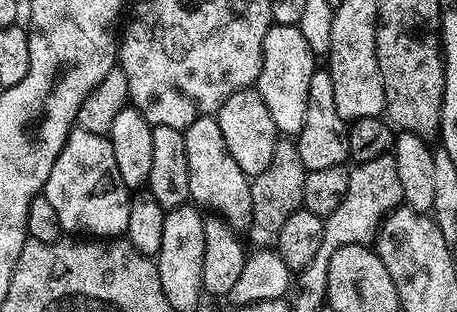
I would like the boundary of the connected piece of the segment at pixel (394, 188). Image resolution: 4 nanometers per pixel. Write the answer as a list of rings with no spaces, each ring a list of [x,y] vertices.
[[[394,156],[378,157],[368,161],[360,161],[351,169],[349,175],[349,191],[345,191],[345,199],[341,199],[341,207],[326,217],[323,223],[321,247],[317,247],[315,265],[325,267],[337,251],[337,247],[350,245],[371,245],[379,236],[379,228],[387,214],[404,204],[401,191],[401,179],[397,176],[397,163]]]

